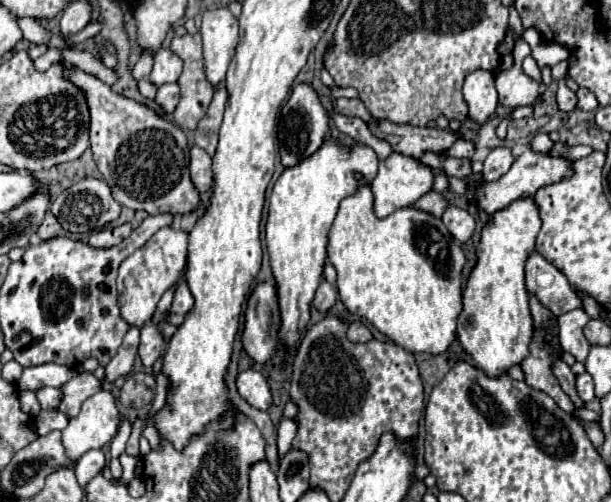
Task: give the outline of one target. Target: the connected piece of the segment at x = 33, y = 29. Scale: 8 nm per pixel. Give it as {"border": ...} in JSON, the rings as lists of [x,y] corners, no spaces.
{"border":[[[23,18],[19,20],[19,28],[23,32],[23,38],[33,42],[33,44],[45,44],[49,48],[59,48],[63,50],[65,48],[65,40],[59,36],[59,34],[53,34],[53,32],[47,32],[37,20],[33,18]]]}

